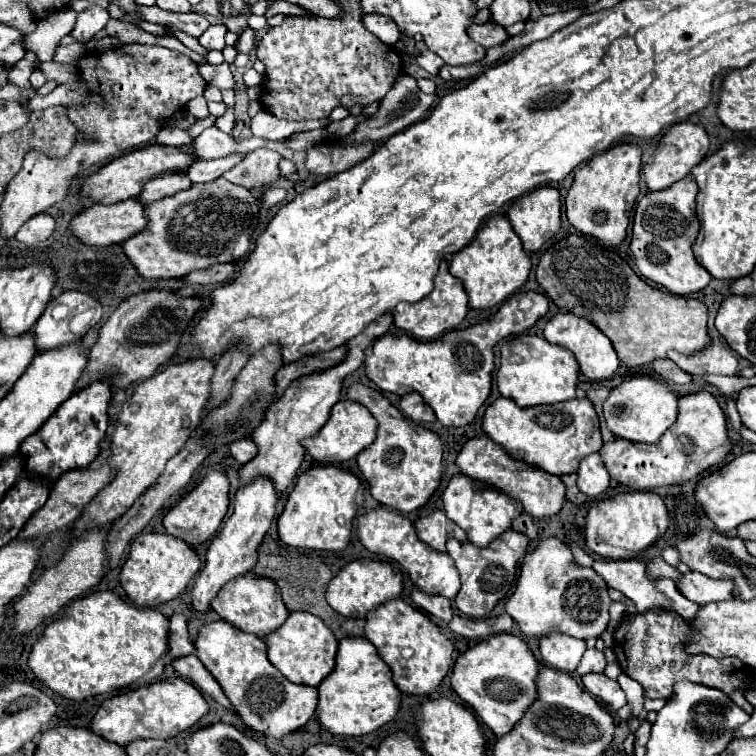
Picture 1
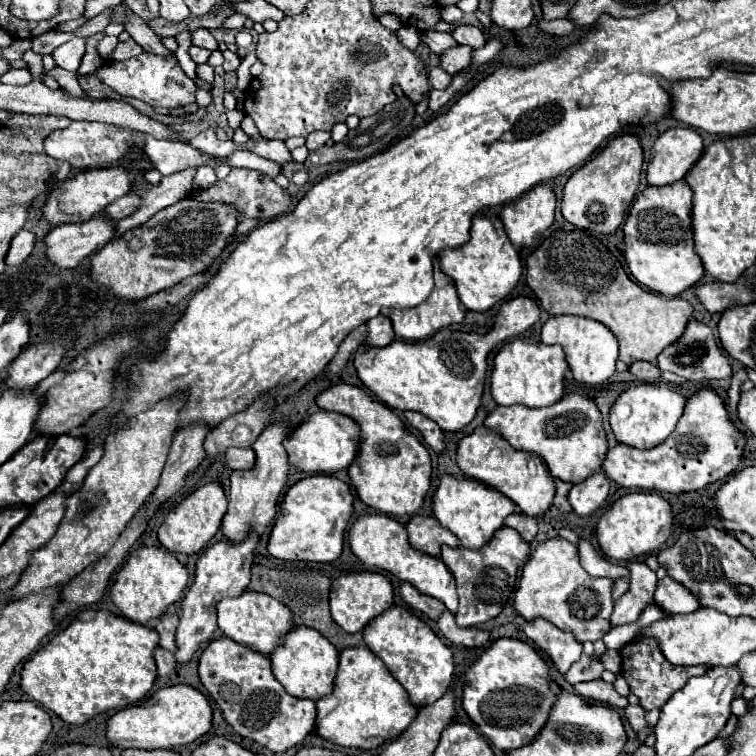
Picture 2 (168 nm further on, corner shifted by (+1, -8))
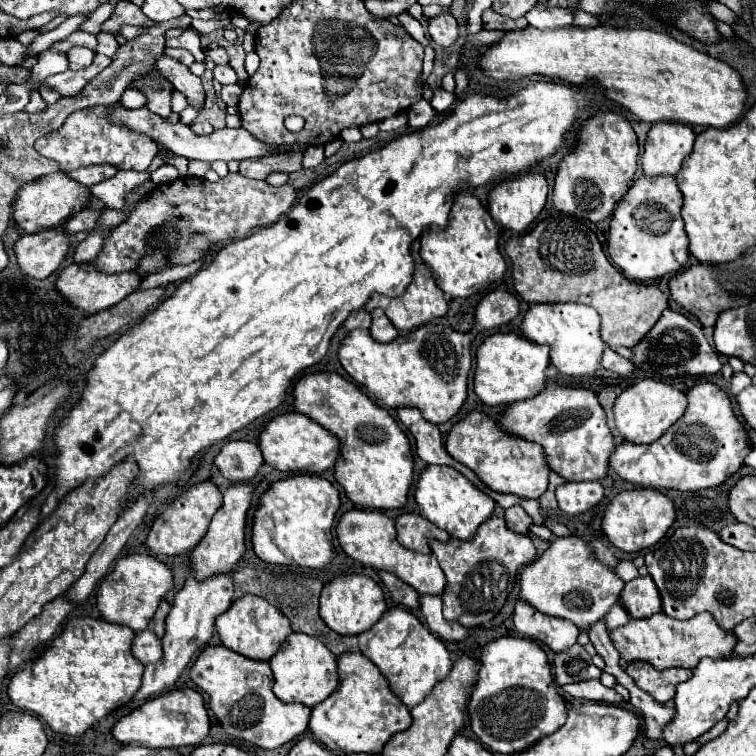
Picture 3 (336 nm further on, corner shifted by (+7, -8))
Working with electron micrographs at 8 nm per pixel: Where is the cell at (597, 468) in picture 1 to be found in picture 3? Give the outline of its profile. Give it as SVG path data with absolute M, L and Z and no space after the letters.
M584 481L584 483L564 483L556 489L558 505L568 515L580 515L598 505L604 497L604 487L600 481Z

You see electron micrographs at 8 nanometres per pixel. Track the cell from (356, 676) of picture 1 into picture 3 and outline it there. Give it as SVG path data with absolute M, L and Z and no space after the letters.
M342 653L338 657L338 689L312 707L310 731L314 737L336 753L380 753L386 741L406 731L412 723L410 711L390 691L384 675L362 653Z

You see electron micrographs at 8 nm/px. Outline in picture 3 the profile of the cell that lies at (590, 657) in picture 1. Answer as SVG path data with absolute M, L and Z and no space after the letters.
M578 643L570 647L570 651L564 651L562 655L554 657L554 673L558 685L598 679L602 675L602 671L592 663L592 657Z

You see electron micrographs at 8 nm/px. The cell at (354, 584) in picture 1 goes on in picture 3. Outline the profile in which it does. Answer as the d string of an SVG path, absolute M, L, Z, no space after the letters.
M344 575L328 585L324 585L320 595L320 617L328 623L332 631L338 631L340 635L360 635L362 631L368 631L386 611L386 599L382 587L366 577L366 575Z

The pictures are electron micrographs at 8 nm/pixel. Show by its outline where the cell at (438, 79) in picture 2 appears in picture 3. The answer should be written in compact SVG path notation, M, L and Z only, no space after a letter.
M436 87L434 89L434 95L432 95L432 107L438 111L438 113L444 113L452 107L452 103L456 101L456 95L454 93L448 93L446 89L442 87Z

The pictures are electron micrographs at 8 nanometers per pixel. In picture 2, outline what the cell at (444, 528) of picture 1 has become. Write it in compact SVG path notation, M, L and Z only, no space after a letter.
M414 515L408 525L408 539L410 545L414 549L420 549L432 557L440 555L440 545L450 545L450 547L458 547L458 537L454 533L450 533L448 529L444 529L436 517L422 517L422 515Z

